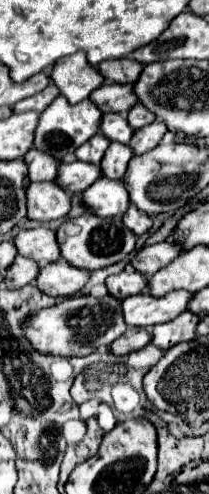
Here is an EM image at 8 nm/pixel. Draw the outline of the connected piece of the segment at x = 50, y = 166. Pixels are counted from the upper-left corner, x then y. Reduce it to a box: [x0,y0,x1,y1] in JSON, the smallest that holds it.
[23,149,59,181]

